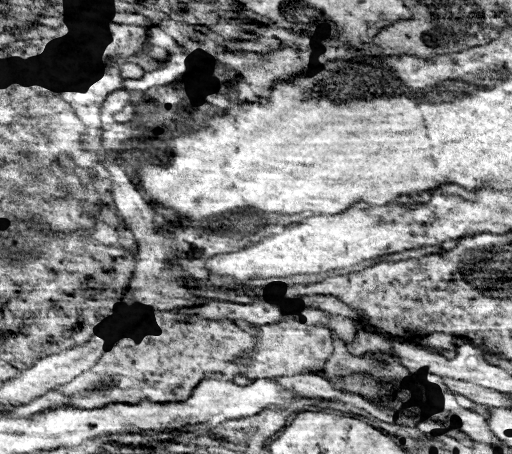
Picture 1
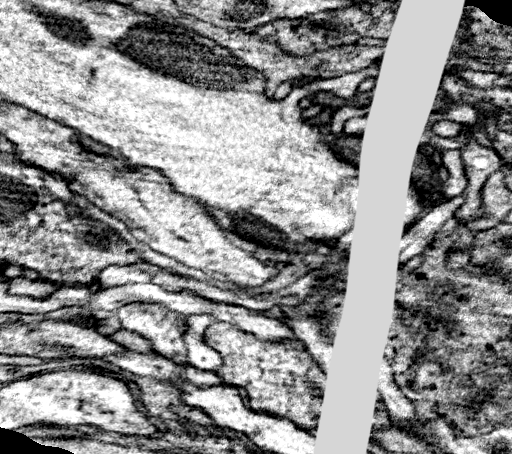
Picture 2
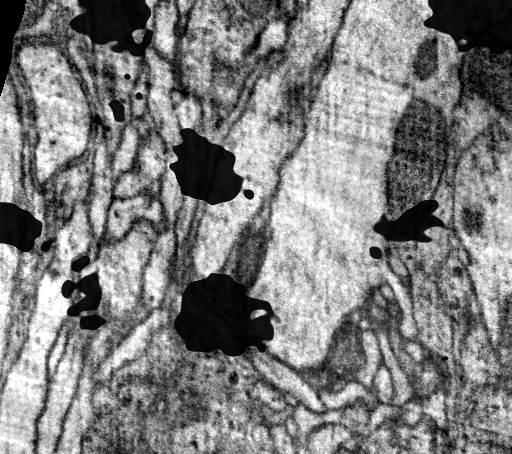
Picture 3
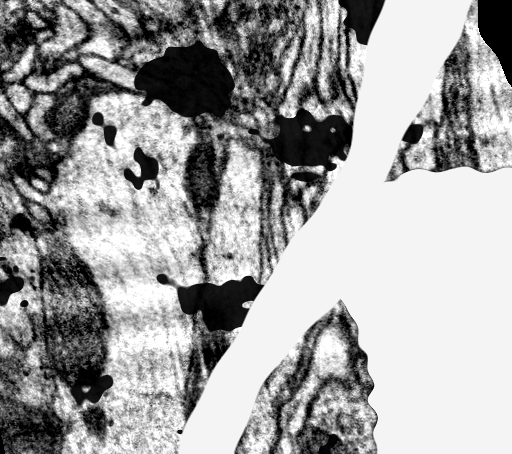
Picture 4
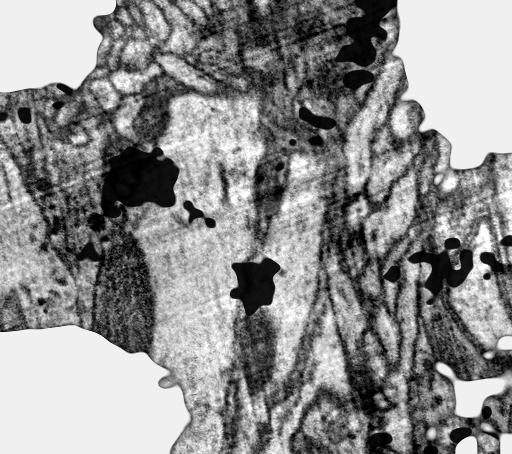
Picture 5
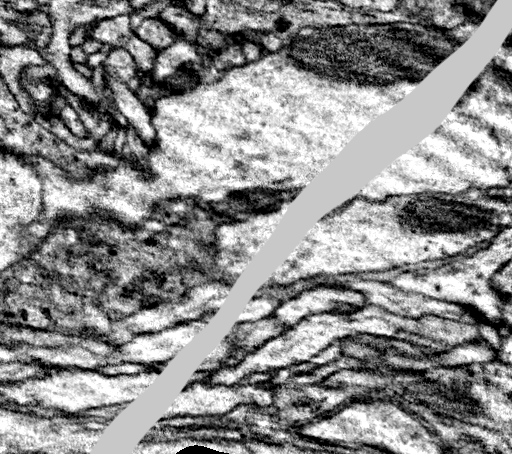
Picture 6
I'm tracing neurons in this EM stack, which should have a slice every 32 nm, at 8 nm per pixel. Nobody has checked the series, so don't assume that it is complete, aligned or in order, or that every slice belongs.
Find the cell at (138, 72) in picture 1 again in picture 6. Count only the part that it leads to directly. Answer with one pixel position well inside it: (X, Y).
(153, 32)

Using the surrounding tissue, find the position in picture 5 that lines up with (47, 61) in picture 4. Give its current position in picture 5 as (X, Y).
(133, 60)

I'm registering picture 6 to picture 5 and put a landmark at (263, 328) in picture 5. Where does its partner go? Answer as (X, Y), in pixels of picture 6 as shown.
(422, 221)

